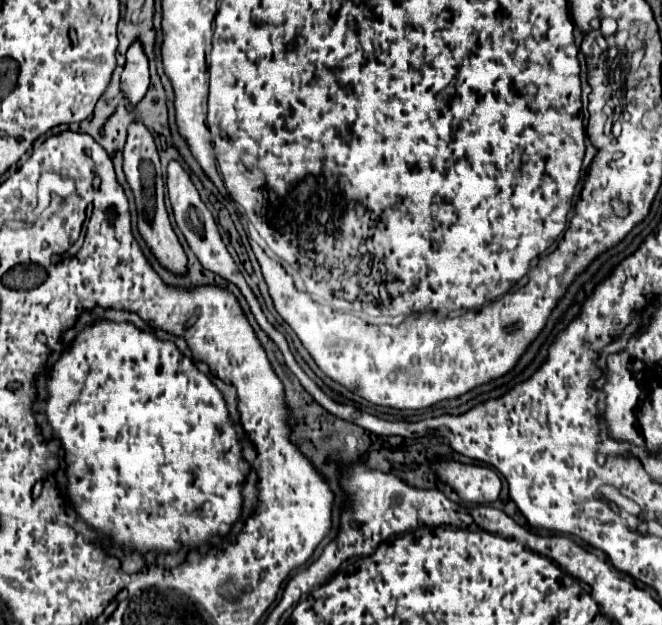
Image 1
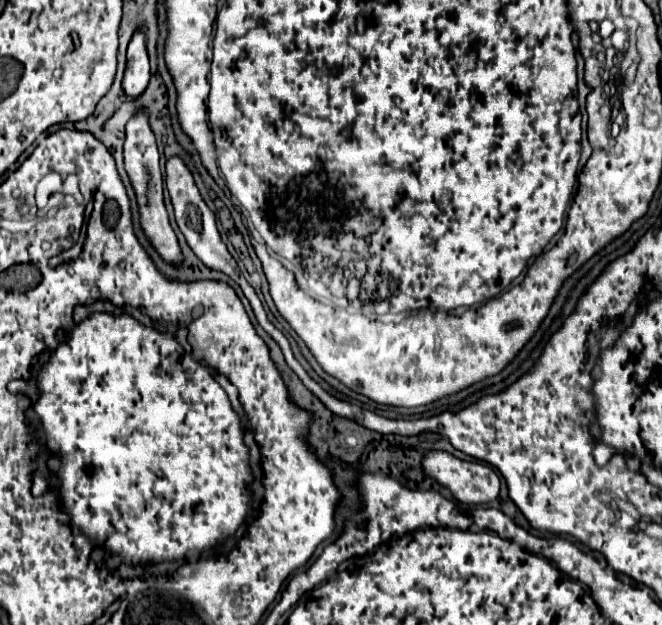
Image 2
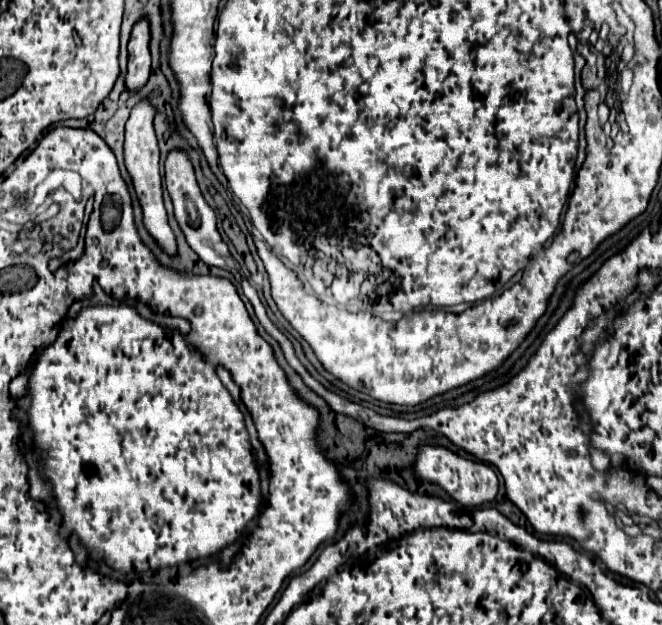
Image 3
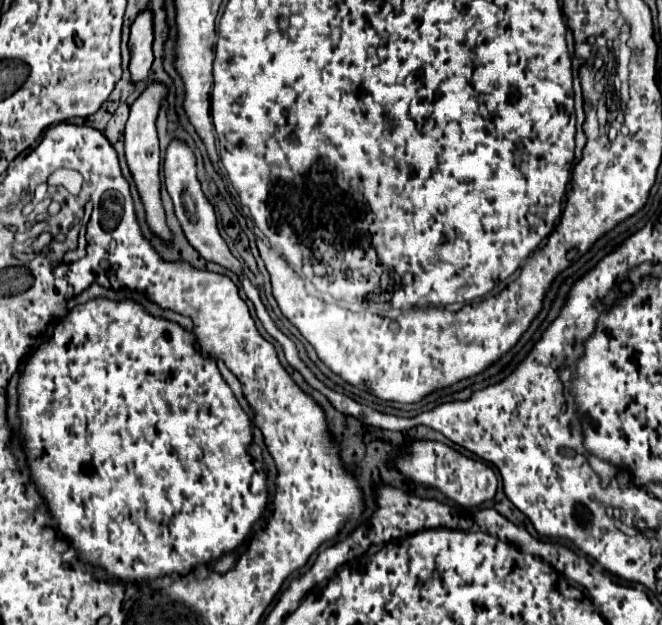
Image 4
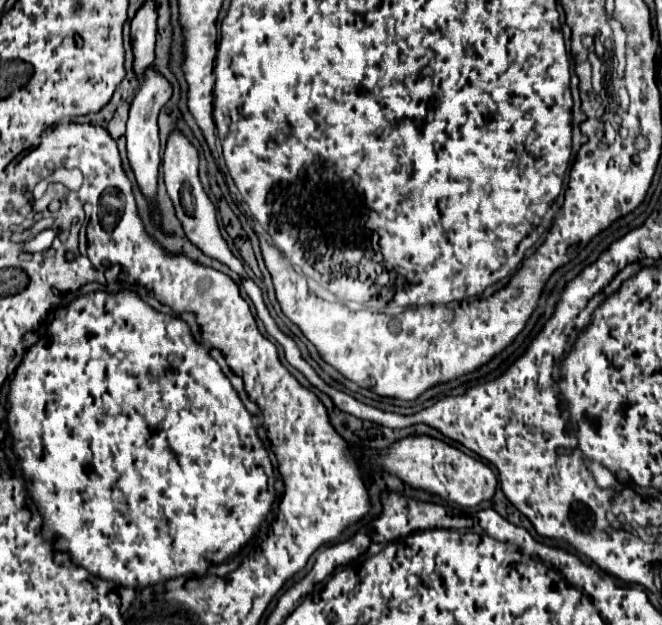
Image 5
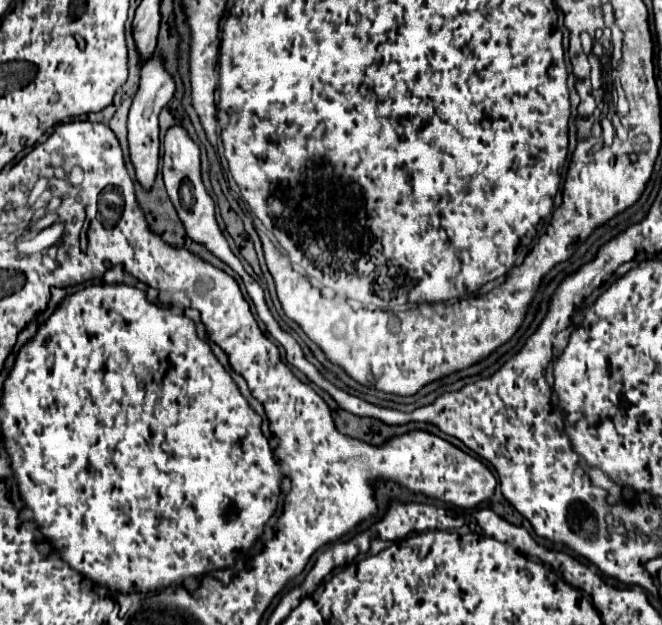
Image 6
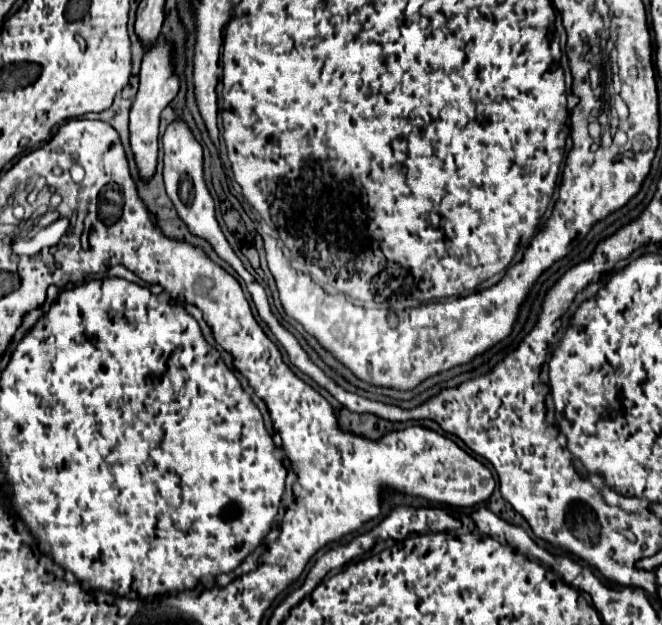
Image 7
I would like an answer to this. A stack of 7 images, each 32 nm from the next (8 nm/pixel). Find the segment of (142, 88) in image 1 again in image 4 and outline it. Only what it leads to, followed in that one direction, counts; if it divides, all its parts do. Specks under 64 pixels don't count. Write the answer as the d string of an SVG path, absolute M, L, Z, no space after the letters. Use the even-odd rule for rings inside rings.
M146 10L142 12L130 32L130 82L140 84L148 78L150 66L152 66L152 14Z

